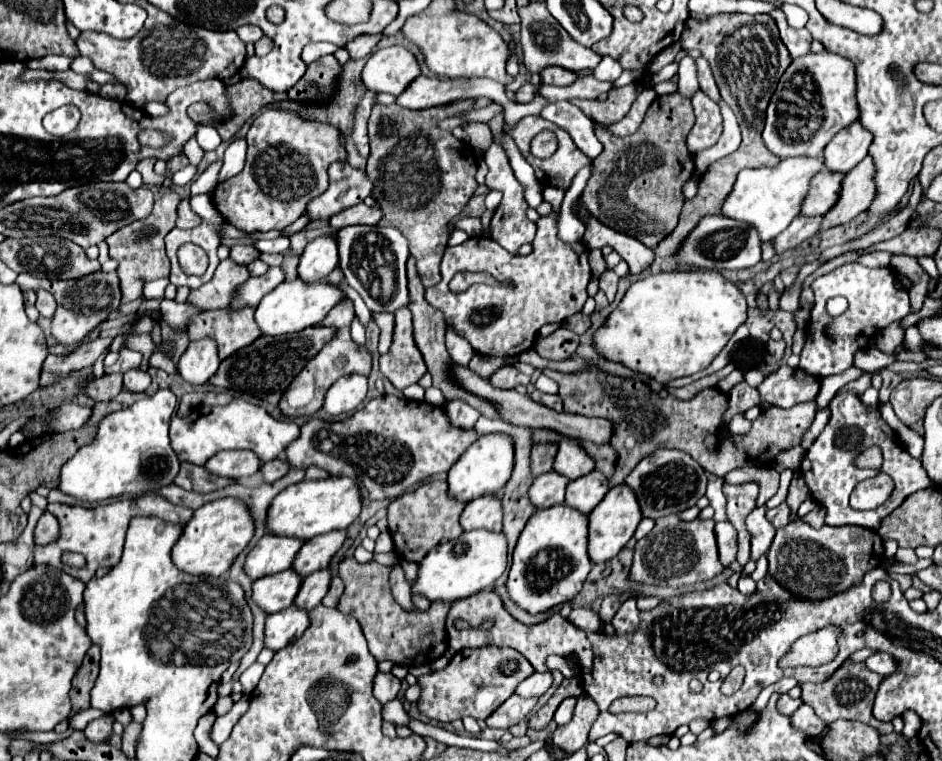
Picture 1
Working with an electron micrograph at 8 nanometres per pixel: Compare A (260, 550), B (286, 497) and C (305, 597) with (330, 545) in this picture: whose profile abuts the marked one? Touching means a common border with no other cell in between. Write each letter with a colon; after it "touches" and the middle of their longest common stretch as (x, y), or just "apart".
A: touches (298, 552)
B: touches (325, 532)
C: touches (315, 570)

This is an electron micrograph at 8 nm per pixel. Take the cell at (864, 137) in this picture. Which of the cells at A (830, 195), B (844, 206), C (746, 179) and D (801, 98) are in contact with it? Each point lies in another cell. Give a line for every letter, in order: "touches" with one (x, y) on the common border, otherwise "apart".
A: touches (834, 171)
B: touches (857, 163)
C: touches (823, 160)
D: touches (838, 132)

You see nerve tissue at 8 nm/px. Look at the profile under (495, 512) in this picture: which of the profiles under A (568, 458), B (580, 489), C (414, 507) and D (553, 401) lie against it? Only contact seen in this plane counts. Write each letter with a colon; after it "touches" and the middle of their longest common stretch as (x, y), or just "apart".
A: apart
B: apart
C: touches (460, 518)
D: apart

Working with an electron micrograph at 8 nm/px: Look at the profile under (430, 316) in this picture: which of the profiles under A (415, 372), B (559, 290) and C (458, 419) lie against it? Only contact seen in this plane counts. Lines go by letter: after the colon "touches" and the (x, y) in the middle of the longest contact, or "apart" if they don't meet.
A: touches (415, 341)
B: touches (435, 307)
C: touches (466, 402)

